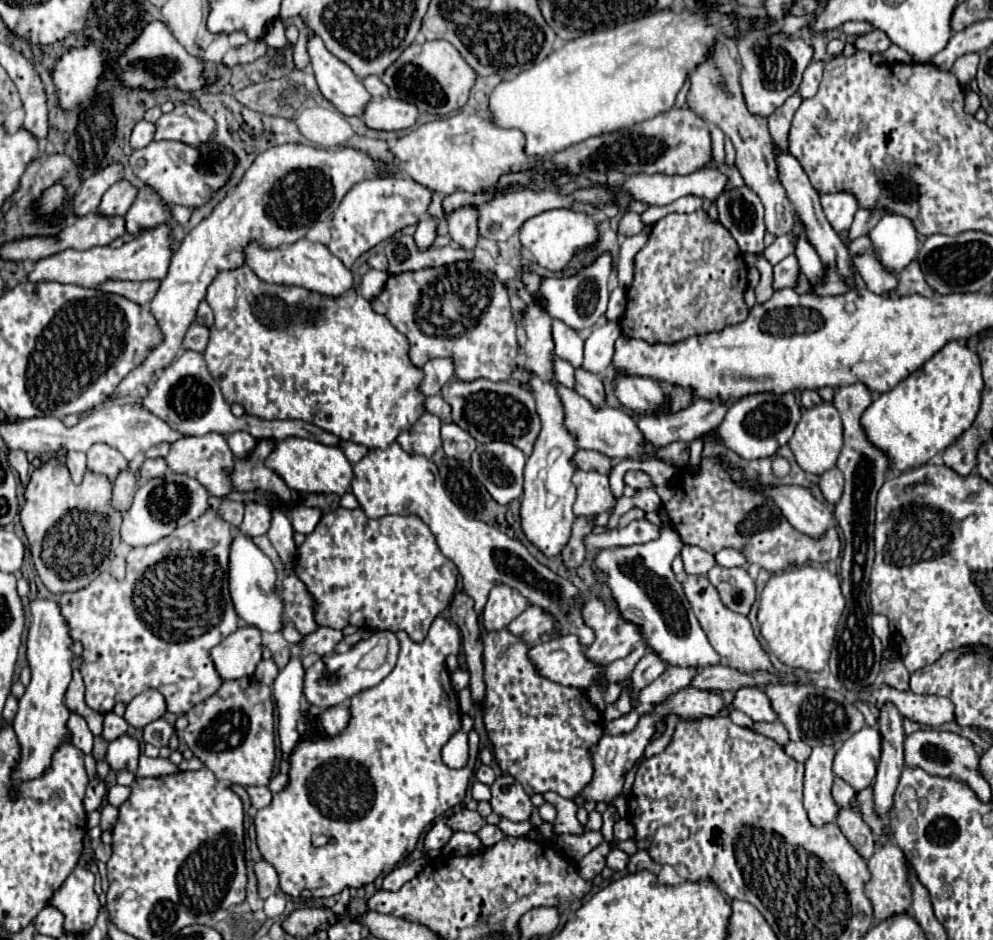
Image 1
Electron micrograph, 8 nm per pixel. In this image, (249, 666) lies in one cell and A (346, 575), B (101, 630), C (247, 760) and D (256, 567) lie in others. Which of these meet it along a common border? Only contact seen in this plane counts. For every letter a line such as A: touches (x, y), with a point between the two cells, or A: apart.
A: apart
B: touches (215, 646)
C: touches (238, 678)
D: touches (254, 626)

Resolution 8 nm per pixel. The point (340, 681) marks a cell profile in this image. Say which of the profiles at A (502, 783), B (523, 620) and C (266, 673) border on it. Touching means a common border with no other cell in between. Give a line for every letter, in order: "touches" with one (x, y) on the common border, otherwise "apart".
A: apart
B: apart
C: apart

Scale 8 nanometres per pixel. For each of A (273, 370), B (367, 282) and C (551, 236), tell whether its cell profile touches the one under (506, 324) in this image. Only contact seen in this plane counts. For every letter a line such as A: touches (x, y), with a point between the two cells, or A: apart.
A: touches (398, 332)
B: touches (382, 288)
C: apart

